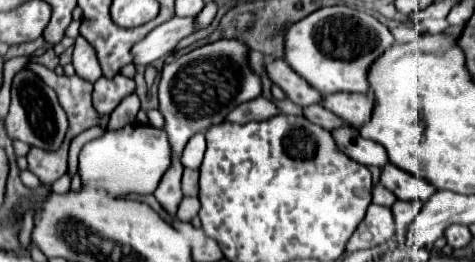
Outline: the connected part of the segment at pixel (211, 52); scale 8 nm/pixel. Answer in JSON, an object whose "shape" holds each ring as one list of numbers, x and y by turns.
{"shape":[[217,40,213,44,195,48,183,56,169,58,165,68,161,70,159,110,165,116,165,132,169,134,175,160,153,196,169,216,177,214,177,206,183,200,183,192,181,192,183,166,179,164,179,158,187,140,197,132,205,134,211,126,221,124,229,114,229,110,261,94,261,82,247,64,247,52,249,48,243,42]]}

